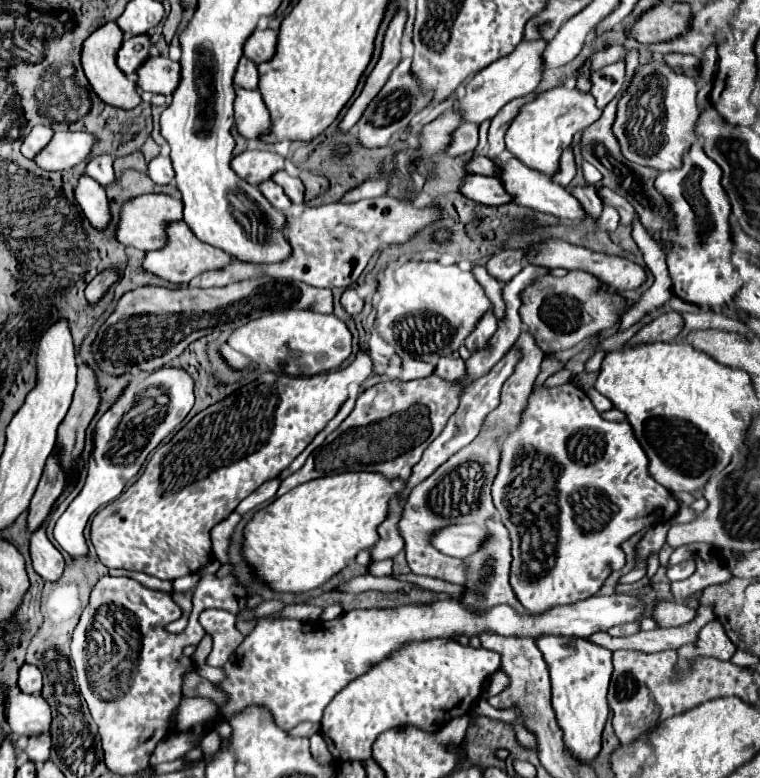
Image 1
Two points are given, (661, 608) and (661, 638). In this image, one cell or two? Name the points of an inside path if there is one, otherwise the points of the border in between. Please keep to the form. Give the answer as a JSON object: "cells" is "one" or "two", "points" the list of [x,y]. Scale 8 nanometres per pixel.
{"cells":"two","points":[[658,626],[668,628],[679,627],[680,625],[686,624],[687,622],[690,622],[692,621],[692,619],[694,619],[695,610]]}

